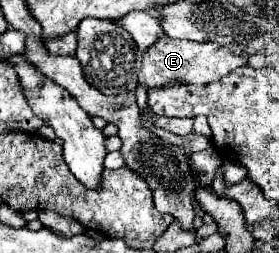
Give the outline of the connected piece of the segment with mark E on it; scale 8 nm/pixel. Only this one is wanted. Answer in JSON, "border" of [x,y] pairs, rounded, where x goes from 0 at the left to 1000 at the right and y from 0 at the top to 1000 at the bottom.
{"border":[[[599,142],[570,150],[556,182],[513,206],[513,269],[498,285],[498,324],[527,332],[527,348],[577,348],[591,332],[749,332],[828,277],[878,261],[885,221],[871,213],[871,182],[771,182],[756,166],[670,166],[670,158],[613,158]]]}

